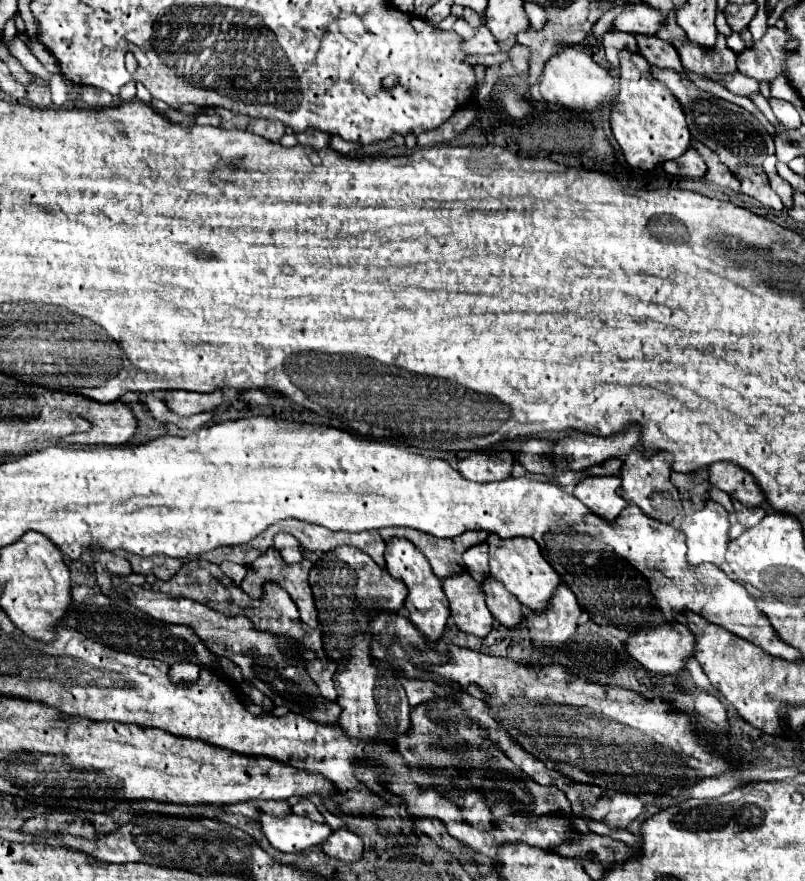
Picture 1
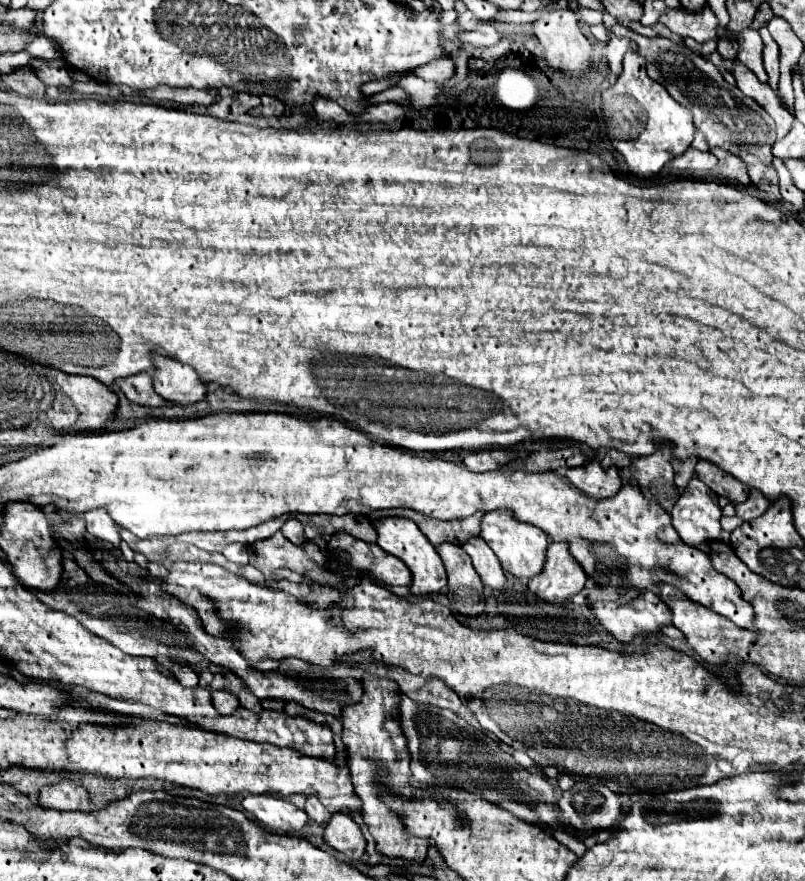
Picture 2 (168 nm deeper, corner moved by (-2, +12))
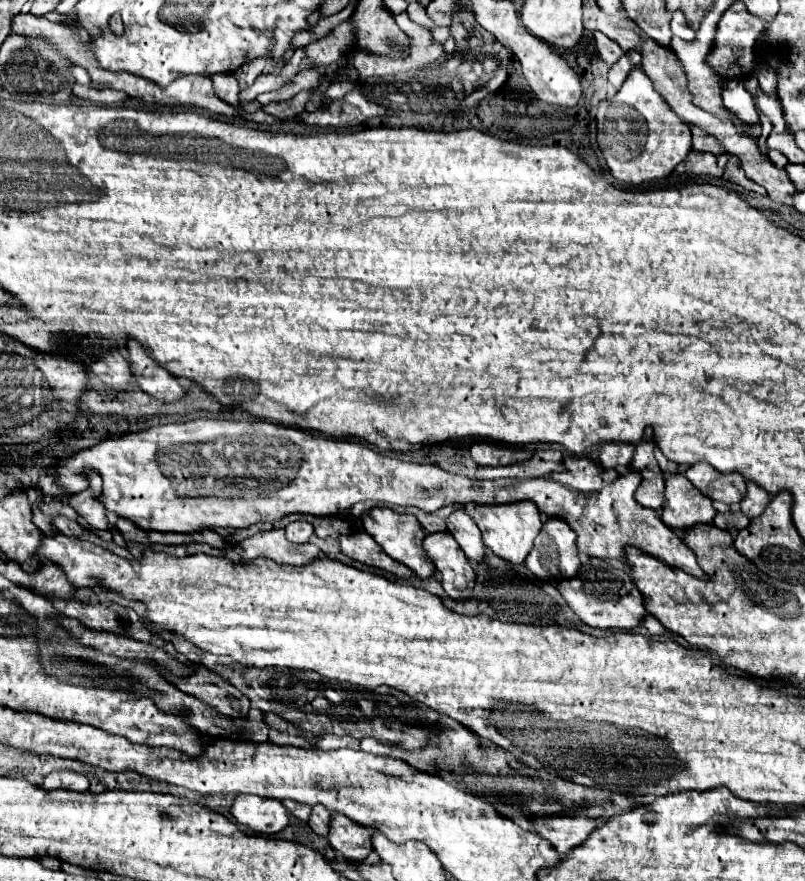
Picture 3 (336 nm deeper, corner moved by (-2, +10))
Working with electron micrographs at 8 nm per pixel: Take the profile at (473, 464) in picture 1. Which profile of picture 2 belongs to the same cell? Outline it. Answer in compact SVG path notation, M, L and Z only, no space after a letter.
M485 450L467 454L463 462L473 472L489 472L489 470L499 470L501 468L501 464L497 464L493 458L489 458L489 454Z

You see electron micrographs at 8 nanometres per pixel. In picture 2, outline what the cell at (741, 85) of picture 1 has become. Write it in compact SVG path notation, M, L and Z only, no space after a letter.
M721 38L719 40L719 46L717 46L717 52L723 56L723 58L729 58L733 60L737 56L737 48L739 44L735 40L727 40L727 38Z

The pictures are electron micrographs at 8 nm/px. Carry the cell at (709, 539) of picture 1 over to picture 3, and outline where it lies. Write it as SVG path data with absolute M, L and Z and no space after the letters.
M683 474L665 478L665 504L663 504L663 522L675 530L685 532L697 524L713 524L717 510L713 502L701 494Z

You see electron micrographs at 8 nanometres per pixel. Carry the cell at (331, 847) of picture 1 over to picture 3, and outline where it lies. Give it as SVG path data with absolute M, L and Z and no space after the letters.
M343 814L331 816L331 828L329 828L329 844L335 852L343 854L347 860L365 860L371 846L371 830L353 822L351 818Z

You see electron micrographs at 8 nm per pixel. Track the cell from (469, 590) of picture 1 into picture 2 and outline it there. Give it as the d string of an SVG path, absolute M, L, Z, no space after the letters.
M439 544L437 554L441 556L441 560L445 564L451 590L457 588L457 580L477 578L477 572L475 572L469 556L465 554L465 550L459 544Z

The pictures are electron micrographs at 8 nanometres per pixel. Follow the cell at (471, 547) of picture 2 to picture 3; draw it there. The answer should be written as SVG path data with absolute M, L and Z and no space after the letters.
M455 510L447 518L447 528L453 534L453 538L463 548L465 556L477 564L485 562L485 544L481 540L481 530L473 522L471 516L467 516L463 510Z

